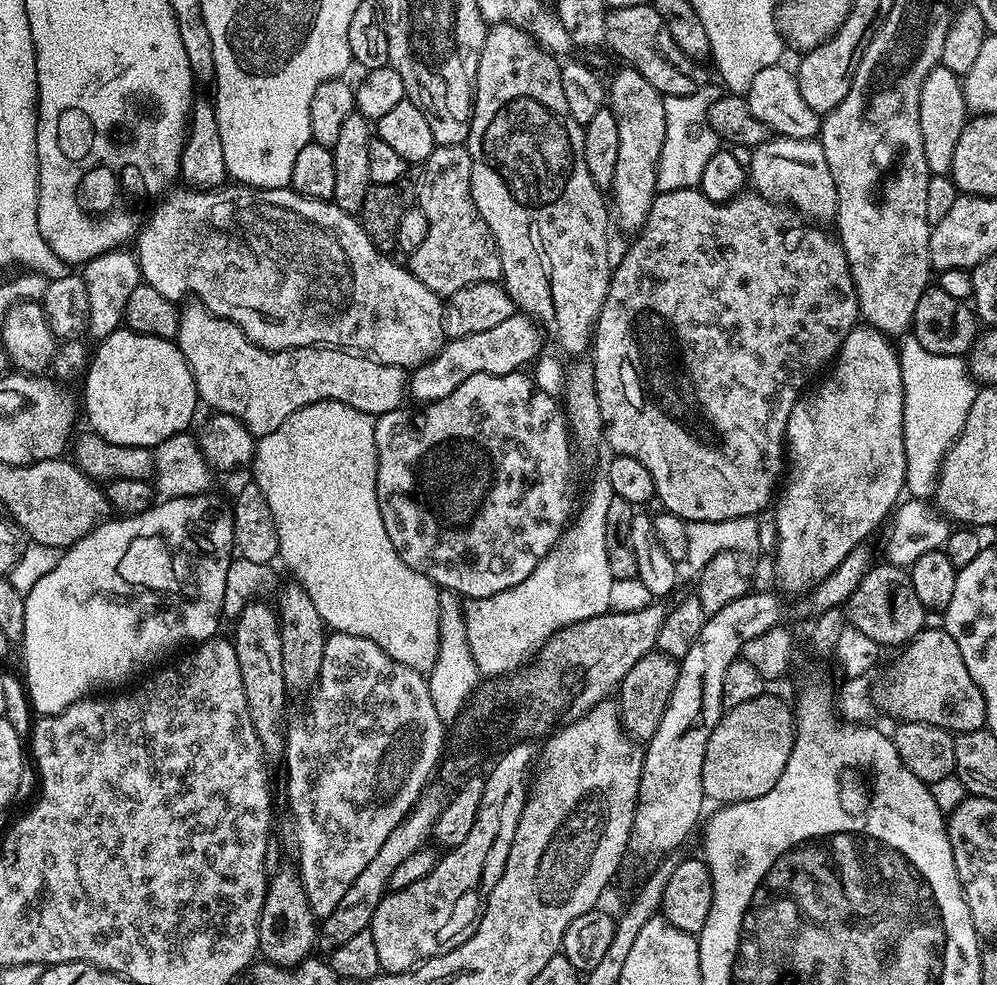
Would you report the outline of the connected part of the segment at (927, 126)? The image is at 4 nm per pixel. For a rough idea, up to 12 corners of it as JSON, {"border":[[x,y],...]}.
{"border":[[937,64],[918,122],[931,175],[951,173],[969,119],[961,77]]}

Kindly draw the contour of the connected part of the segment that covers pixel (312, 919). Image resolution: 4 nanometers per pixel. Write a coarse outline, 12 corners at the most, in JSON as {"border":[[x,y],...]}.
{"border":[[295,867],[271,873],[259,955],[294,968],[313,955],[318,917]]}

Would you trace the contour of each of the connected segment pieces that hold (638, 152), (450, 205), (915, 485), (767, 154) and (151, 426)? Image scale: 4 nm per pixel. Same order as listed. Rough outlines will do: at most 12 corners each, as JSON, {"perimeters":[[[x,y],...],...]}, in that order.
{"perimeters":[[[638,70],[606,84],[618,122],[611,195],[638,230],[658,195],[664,96]],[[441,144],[422,165],[426,242],[409,272],[447,298],[499,281],[500,251],[474,206],[472,159]],[[899,345],[904,486],[936,489],[978,391],[959,356]],[[819,139],[752,149],[750,184],[809,221],[835,221]],[[121,326],[83,377],[87,427],[152,450],[189,427],[175,340]]]}

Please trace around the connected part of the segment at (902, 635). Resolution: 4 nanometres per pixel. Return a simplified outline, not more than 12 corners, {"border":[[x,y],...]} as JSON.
{"border":[[873,563],[848,599],[847,623],[903,646],[926,609],[899,564]]}

